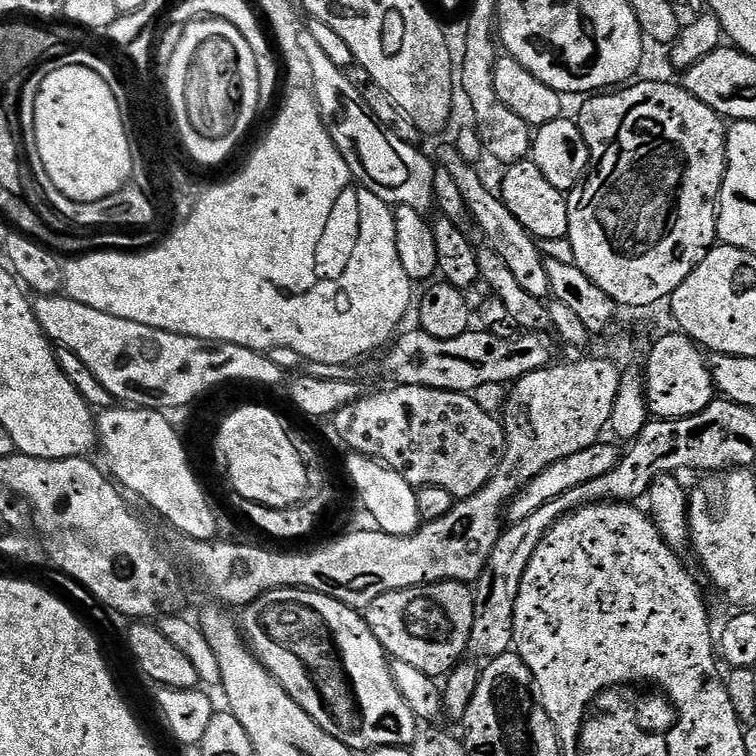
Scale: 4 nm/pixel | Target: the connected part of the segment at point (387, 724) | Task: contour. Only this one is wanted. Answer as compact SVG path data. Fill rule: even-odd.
M275 588L243 609L242 616L244 638L256 653L256 659L264 663L264 669L310 718L314 718L314 722L318 722L318 726L322 726L322 730L326 730L326 734L353 750L386 746L407 748L415 742L417 718L394 682L388 653L378 638L374 638L367 620L357 609L305 588Z

